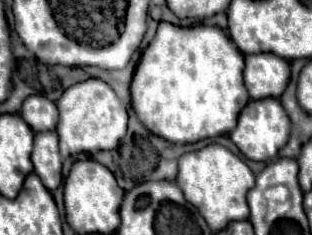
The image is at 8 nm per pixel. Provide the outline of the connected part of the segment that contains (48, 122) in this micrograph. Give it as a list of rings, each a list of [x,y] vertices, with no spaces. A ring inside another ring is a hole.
[[[31,95],[23,101],[21,117],[33,131],[53,131],[57,127],[57,105],[43,95]]]

